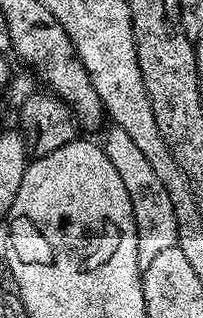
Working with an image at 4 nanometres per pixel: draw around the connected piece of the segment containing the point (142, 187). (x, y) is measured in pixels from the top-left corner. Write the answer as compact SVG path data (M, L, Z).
M115 125L109 128L104 135L102 146L106 157L110 157L110 165L114 165L118 177L122 177L122 185L126 185L126 193L130 193L130 205L138 233L138 253L141 264L145 265L154 261L155 255L162 253L162 249L176 246L178 221L174 221L174 208L170 205L166 188L162 185L162 181L158 181L154 169L150 169L146 157L142 157L142 152L134 146L134 141L130 141L126 129Z

